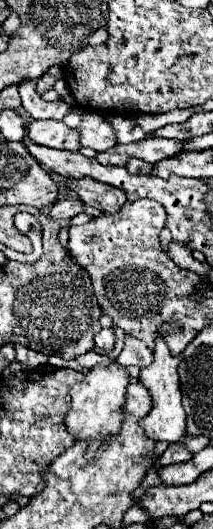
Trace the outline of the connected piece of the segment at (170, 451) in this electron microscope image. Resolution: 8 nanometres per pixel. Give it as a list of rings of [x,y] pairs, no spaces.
[[[175,443],[175,445],[169,445],[165,449],[165,453],[161,455],[159,463],[161,465],[171,465],[171,463],[181,463],[181,461],[189,461],[191,459],[191,453],[185,449],[183,443]]]

